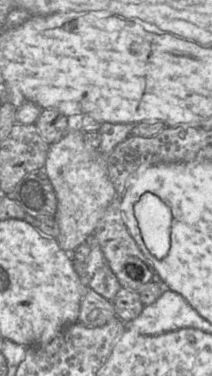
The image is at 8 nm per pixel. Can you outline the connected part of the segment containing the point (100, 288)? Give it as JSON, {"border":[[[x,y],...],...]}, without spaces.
{"border":[[[91,235],[86,240],[91,248],[85,267],[87,286],[105,299],[113,301],[122,286],[111,270],[96,238]]]}

